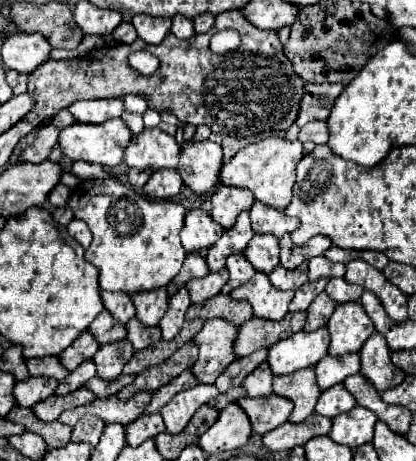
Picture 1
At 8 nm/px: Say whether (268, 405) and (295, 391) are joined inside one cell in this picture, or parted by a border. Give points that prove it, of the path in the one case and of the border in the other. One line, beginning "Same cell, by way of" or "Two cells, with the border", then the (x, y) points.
Two cells, with the border (273, 393), (288, 398), (294, 404), (294, 408), (292, 409), (288, 421)

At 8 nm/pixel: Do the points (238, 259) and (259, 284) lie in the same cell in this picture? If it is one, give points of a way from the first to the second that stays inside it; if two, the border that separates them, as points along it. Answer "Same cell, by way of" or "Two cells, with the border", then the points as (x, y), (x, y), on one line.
Two cells, with the border (230, 294), (235, 291), (235, 288), (251, 280), (256, 271)

